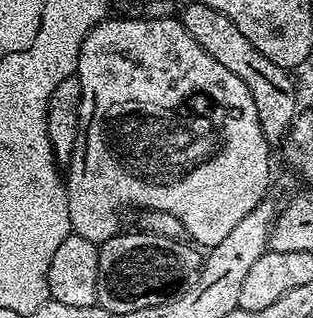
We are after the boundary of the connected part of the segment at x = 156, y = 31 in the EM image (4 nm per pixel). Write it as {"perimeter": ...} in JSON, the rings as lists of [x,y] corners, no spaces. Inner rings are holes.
{"perimeter":[[[108,16],[98,22],[85,36],[79,53],[79,69],[77,77],[81,84],[81,108],[79,109],[79,131],[77,144],[73,148],[73,156],[65,166],[65,181],[67,183],[67,199],[69,200],[69,220],[71,228],[77,236],[85,236],[85,240],[101,244],[113,235],[120,233],[123,222],[123,210],[126,206],[135,206],[136,211],[156,210],[169,212],[169,216],[177,216],[181,224],[185,224],[185,232],[192,243],[203,248],[210,248],[221,244],[229,232],[244,216],[249,216],[257,204],[268,197],[267,185],[271,182],[271,149],[265,132],[258,120],[257,107],[253,102],[253,95],[241,80],[225,64],[221,64],[189,32],[185,32],[182,21],[178,17],[169,18],[115,18]]]}

